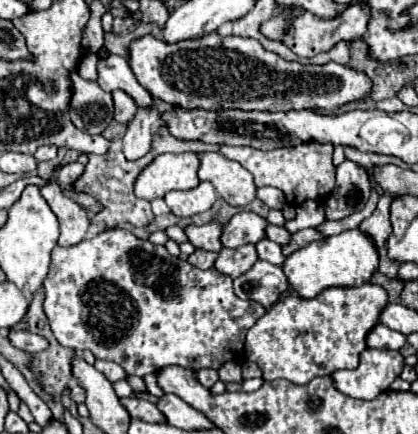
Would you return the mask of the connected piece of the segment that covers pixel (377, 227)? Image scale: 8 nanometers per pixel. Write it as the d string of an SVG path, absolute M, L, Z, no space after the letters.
M382 193L380 195L380 201L378 201L378 207L376 211L362 221L360 225L360 231L368 233L374 241L376 241L376 247L384 247L388 235L392 233L392 223L390 223L390 203L396 199L396 195L388 195L388 193Z

